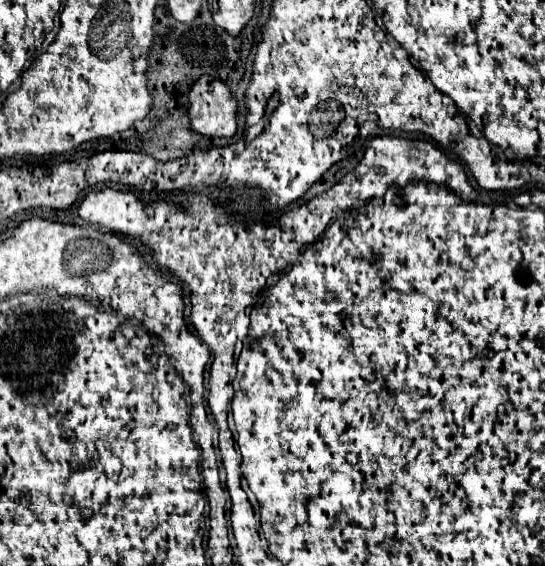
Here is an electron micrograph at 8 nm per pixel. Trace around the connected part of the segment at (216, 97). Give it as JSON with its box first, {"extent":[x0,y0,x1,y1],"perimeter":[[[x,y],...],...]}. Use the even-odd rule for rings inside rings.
{"extent":[189,76,237,138],"perimeter":[[[201,76],[189,92],[189,124],[191,130],[211,136],[229,138],[237,130],[237,104],[229,88],[211,76]]]}

